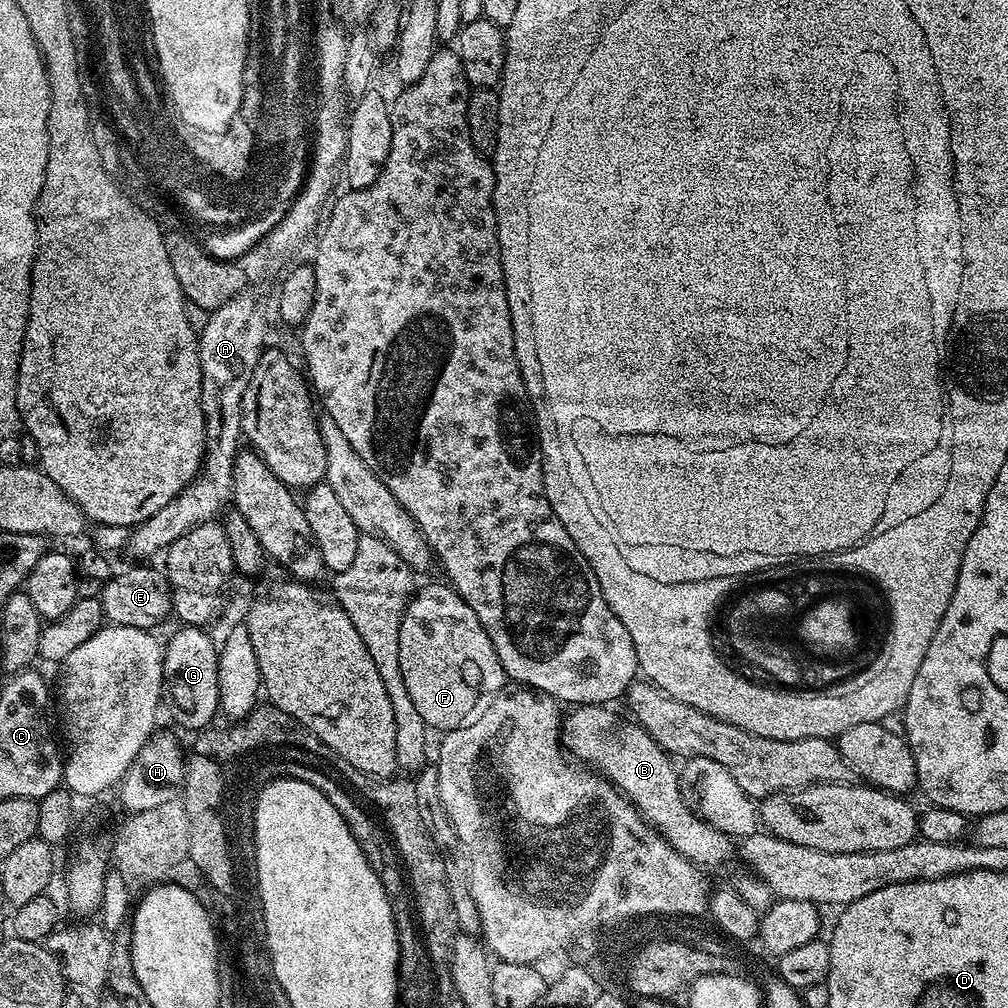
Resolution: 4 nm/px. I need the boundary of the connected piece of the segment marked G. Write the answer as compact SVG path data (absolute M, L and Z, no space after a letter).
M180 626L169 638L164 649L164 690L163 703L172 711L172 716L188 728L204 730L213 723L220 712L220 691L218 690L217 641L207 636L200 626Z

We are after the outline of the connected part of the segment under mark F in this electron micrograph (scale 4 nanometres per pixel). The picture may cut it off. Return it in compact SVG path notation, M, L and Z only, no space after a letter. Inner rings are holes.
M441 582L428 584L419 592L420 589L409 599L398 630L398 666L402 670L402 679L406 681L406 691L410 693L418 714L422 714L424 725L432 730L437 728L440 734L453 732L473 719L474 713L485 701L505 691L504 667L486 630L482 630L482 622L478 622L478 614L466 606L455 588Z

